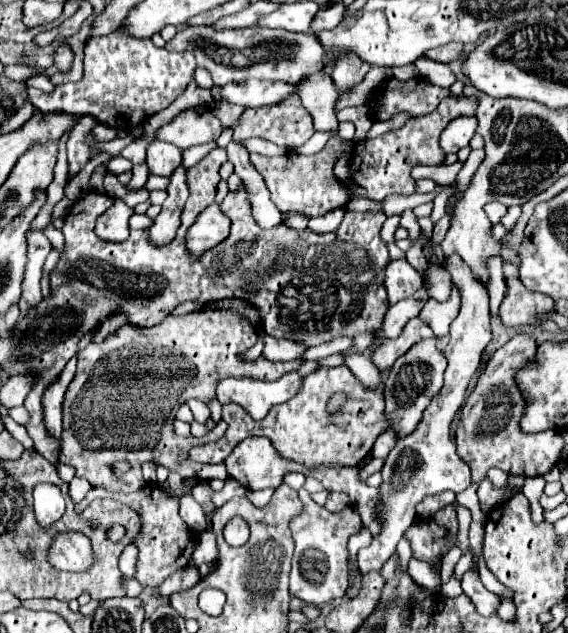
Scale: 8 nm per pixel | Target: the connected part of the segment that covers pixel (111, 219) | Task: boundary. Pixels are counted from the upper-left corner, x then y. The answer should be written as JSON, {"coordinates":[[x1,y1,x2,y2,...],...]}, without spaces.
{"coordinates":[[116,198,114,204,96,220,96,236,110,242,122,242,128,236,128,218,134,210]]}

